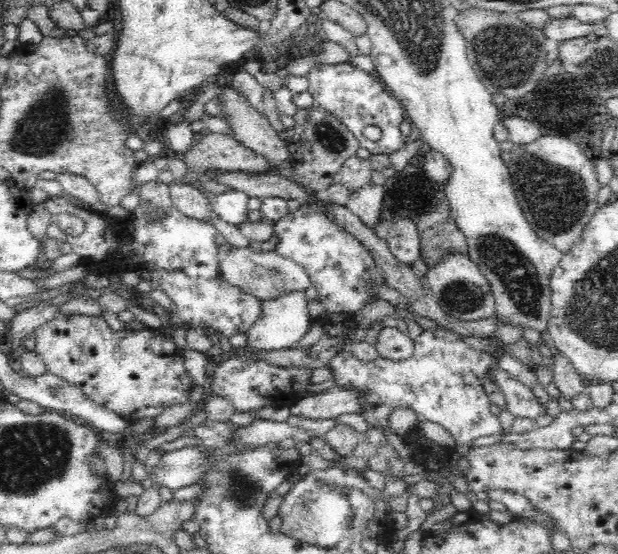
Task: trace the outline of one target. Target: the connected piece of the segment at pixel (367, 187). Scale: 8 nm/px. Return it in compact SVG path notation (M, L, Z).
M368 182L349 193L347 207L366 225L373 227L382 220L384 186Z

